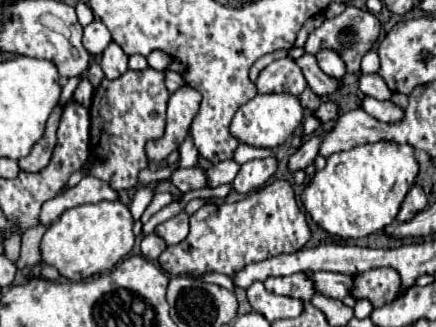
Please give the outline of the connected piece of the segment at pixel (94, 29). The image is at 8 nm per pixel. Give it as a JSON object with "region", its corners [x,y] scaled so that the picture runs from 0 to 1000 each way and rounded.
{"region":[[[213,61],[204,80],[195,80],[195,104],[190,104],[190,141],[195,153],[218,171],[232,165],[245,135],[255,128],[255,104],[245,92],[245,80],[232,61]]]}

